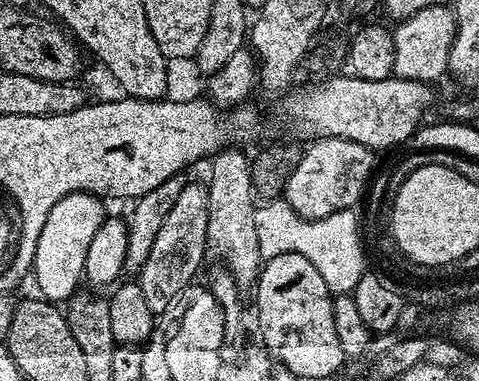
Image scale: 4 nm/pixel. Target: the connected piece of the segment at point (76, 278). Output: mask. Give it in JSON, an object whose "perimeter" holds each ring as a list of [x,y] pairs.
{"perimeter":[[[71,193],[58,199],[50,215],[46,215],[42,235],[38,235],[38,247],[34,247],[30,270],[31,276],[36,276],[36,285],[40,288],[39,296],[43,300],[64,303],[81,288],[86,267],[86,251],[90,251],[94,234],[104,222],[104,205],[105,202],[95,193]]]}

